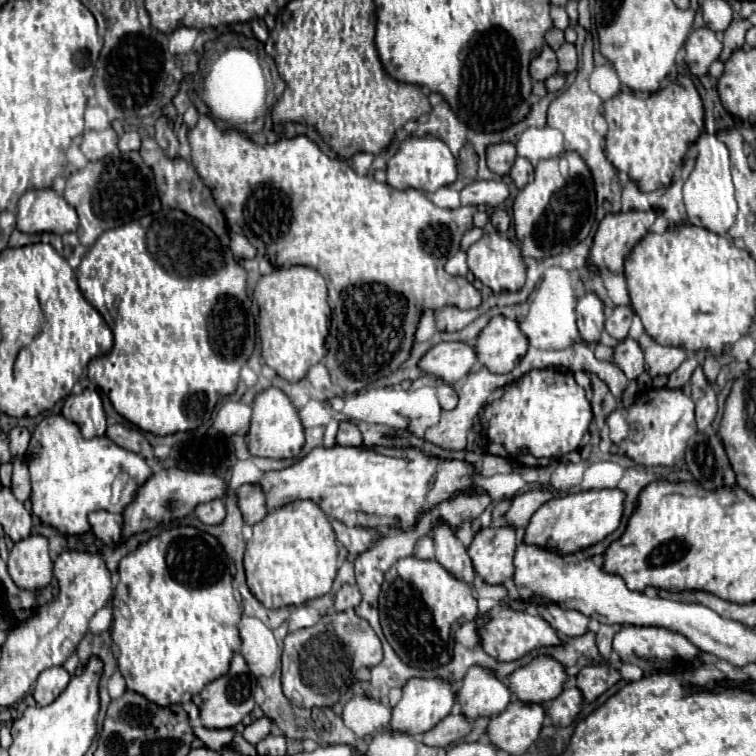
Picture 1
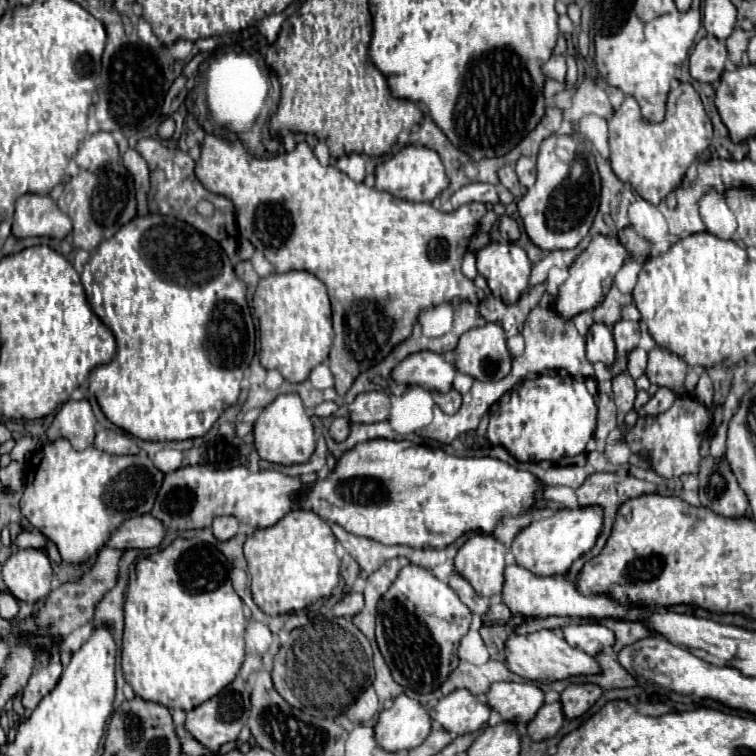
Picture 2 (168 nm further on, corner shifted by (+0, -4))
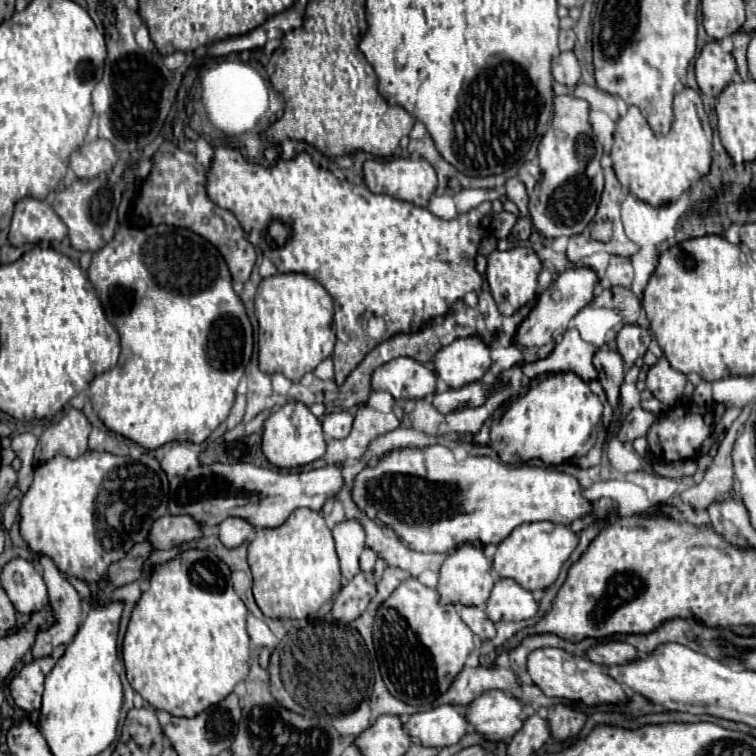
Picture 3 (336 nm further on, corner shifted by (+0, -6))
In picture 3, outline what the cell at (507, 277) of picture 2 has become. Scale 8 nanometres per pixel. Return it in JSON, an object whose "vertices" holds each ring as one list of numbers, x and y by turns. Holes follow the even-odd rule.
{"vertices":[[512,248,512,250,506,250,506,252,500,252,500,250,494,250,490,256,488,256,488,268,486,268,486,280,490,284,490,292,492,292,492,298,496,300,498,304,498,310,504,314,504,316,512,316,512,312,516,312,518,308,522,308,524,304,528,304,530,300,534,300,536,296,536,278,542,270,542,262,540,258,536,256,536,252,532,248]]}

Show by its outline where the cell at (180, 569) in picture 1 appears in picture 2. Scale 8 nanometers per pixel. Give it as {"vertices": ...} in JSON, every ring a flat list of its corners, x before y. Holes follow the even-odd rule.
{"vertices":[[176,538,158,554,138,560,134,574,124,602,124,678,144,700,192,710,226,688,244,660,246,618,228,578,228,562,210,544]]}

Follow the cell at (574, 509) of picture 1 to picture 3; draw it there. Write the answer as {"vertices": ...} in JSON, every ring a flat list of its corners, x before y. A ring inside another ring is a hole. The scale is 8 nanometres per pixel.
{"vertices":[[554,522,520,524,520,528,514,528,498,544,496,554,492,556,492,570,498,574,498,578,512,578,522,588,528,588,530,592,544,590,558,578,562,564,568,560,576,544,578,544,578,536,570,530,570,526,554,524]]}

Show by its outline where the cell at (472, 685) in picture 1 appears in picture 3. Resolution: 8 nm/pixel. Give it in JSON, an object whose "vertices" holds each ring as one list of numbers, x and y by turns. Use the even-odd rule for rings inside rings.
{"vertices":[[444,704,428,712,412,714,404,722,404,728,408,728,408,736,418,740,420,744,444,748,456,744,466,734,468,722,462,714,458,714,456,706]]}

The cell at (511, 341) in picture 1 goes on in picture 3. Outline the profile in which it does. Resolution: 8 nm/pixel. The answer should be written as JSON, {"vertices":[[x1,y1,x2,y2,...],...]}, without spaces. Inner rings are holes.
{"vertices":[[478,336,456,338,450,346,440,348,432,362,436,376,450,388,478,382,492,366,490,350]]}

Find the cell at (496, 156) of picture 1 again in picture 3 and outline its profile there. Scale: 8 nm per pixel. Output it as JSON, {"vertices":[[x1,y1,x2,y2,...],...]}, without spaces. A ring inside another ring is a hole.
{"vertices":[[518,178,506,180,506,194,518,206,520,216,526,216,528,214,528,194,526,194,524,184]]}

